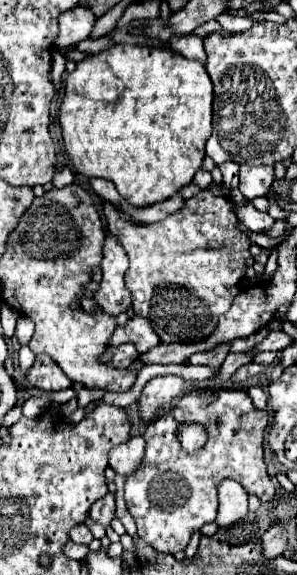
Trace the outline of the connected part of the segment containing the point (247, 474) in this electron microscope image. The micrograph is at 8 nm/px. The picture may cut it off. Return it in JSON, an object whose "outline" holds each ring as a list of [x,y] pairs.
{"outline":[[[193,389],[185,393],[181,399],[181,423],[197,423],[207,429],[207,443],[193,453],[183,451],[179,439],[177,439],[177,427],[179,421],[175,419],[173,411],[163,413],[159,419],[155,419],[145,429],[145,459],[141,467],[127,477],[125,481],[125,503],[129,513],[133,515],[137,523],[137,535],[151,545],[155,551],[171,553],[183,551],[195,531],[199,531],[205,523],[215,521],[217,515],[217,485],[223,479],[233,479],[243,485],[243,489],[249,495],[257,495],[261,503],[267,503],[275,495],[275,485],[271,483],[267,475],[267,467],[263,461],[263,435],[265,427],[269,425],[269,417],[265,411],[257,411],[251,403],[251,397],[247,391],[237,389]]]}

